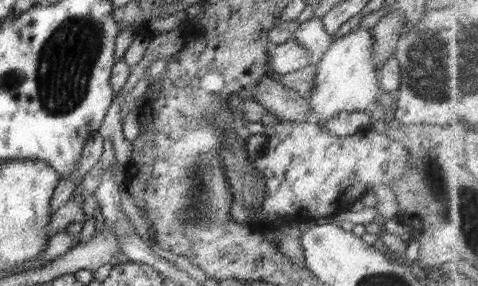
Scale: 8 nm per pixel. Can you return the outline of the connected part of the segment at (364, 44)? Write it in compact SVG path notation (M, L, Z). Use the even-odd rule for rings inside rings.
M355 28L347 36L335 38L331 48L317 62L314 89L309 100L311 118L322 126L341 112L367 112L375 107L375 102L383 93L380 87L379 72L376 62L371 58L373 38L371 29Z

